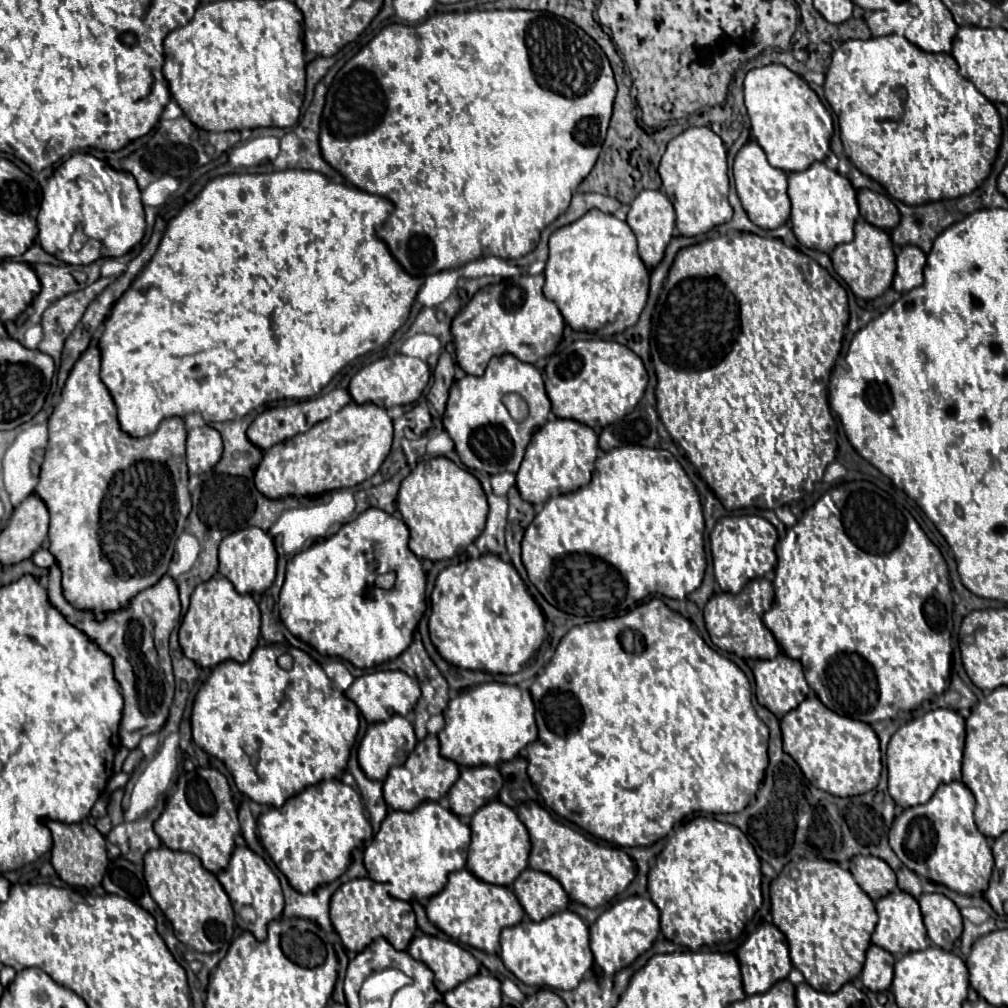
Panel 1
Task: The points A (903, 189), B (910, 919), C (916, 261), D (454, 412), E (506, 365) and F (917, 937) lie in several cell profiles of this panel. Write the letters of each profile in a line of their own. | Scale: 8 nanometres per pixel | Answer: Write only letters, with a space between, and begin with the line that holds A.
A
B F
C
D E

